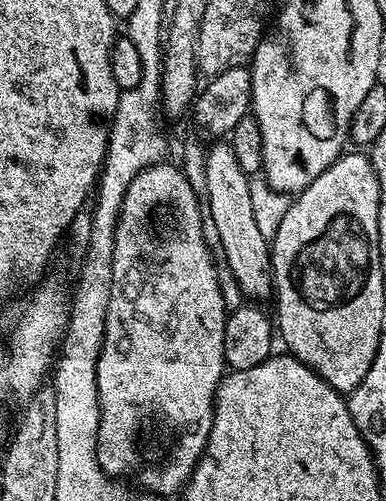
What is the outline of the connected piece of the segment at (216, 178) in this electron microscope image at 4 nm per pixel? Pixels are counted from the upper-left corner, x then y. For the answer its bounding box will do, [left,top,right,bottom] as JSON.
[203,143,274,303]

